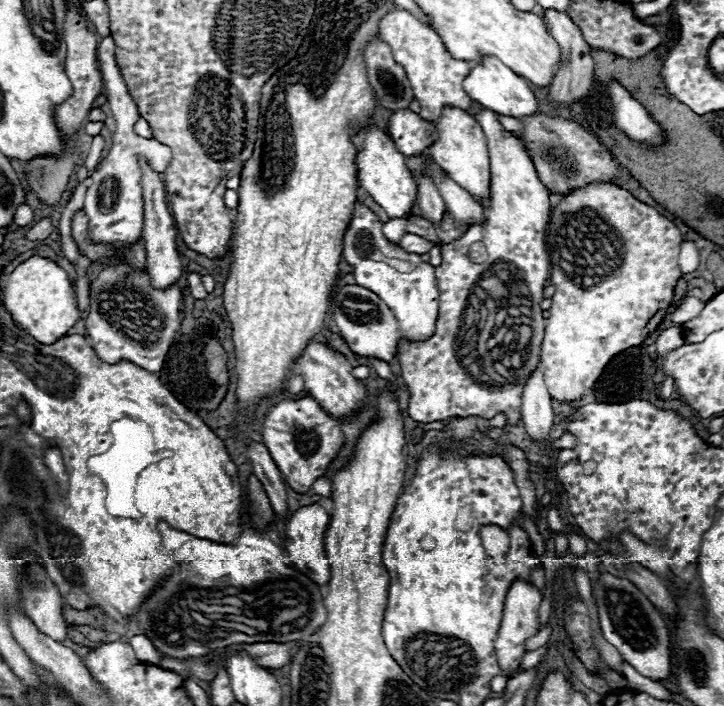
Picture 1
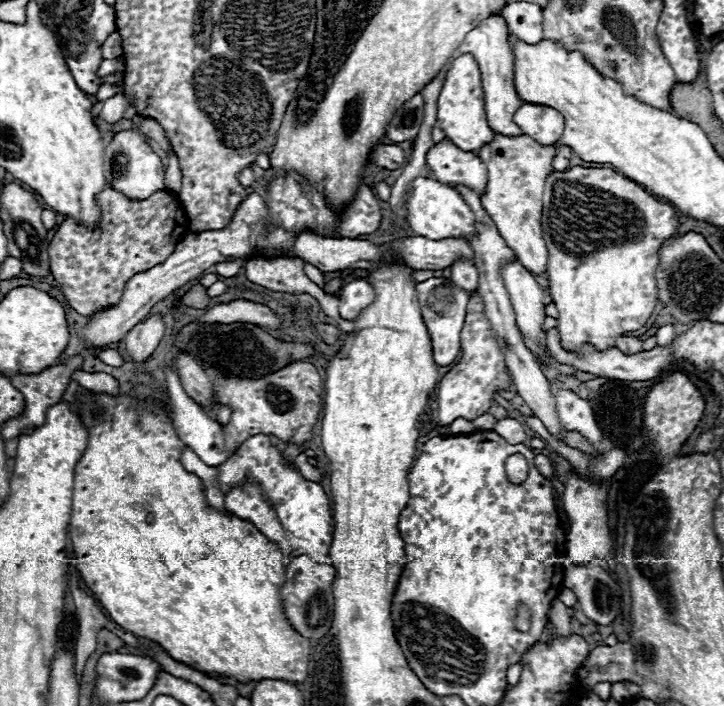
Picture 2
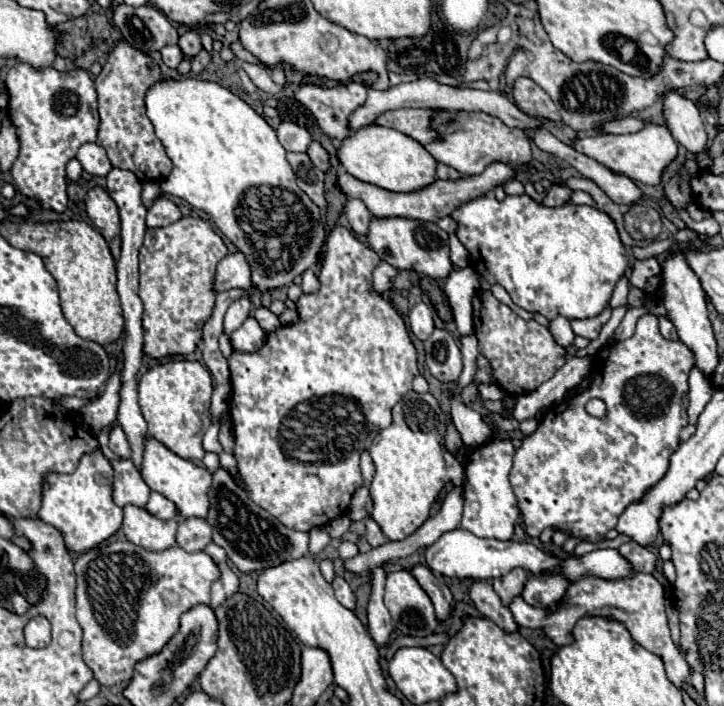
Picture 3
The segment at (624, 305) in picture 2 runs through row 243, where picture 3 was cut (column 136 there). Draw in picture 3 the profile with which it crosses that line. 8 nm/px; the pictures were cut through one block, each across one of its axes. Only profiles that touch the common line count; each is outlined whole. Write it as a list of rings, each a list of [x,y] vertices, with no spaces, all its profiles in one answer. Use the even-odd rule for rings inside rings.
[[[130,540],[106,542],[90,552],[84,552],[76,562],[78,576],[76,586],[76,618],[84,630],[82,656],[86,666],[94,672],[102,686],[114,686],[128,682],[134,672],[134,664],[158,654],[180,628],[180,616],[196,604],[210,602],[210,584],[220,578],[218,564],[206,552],[186,552],[180,546],[166,548],[162,552],[150,552]]]

